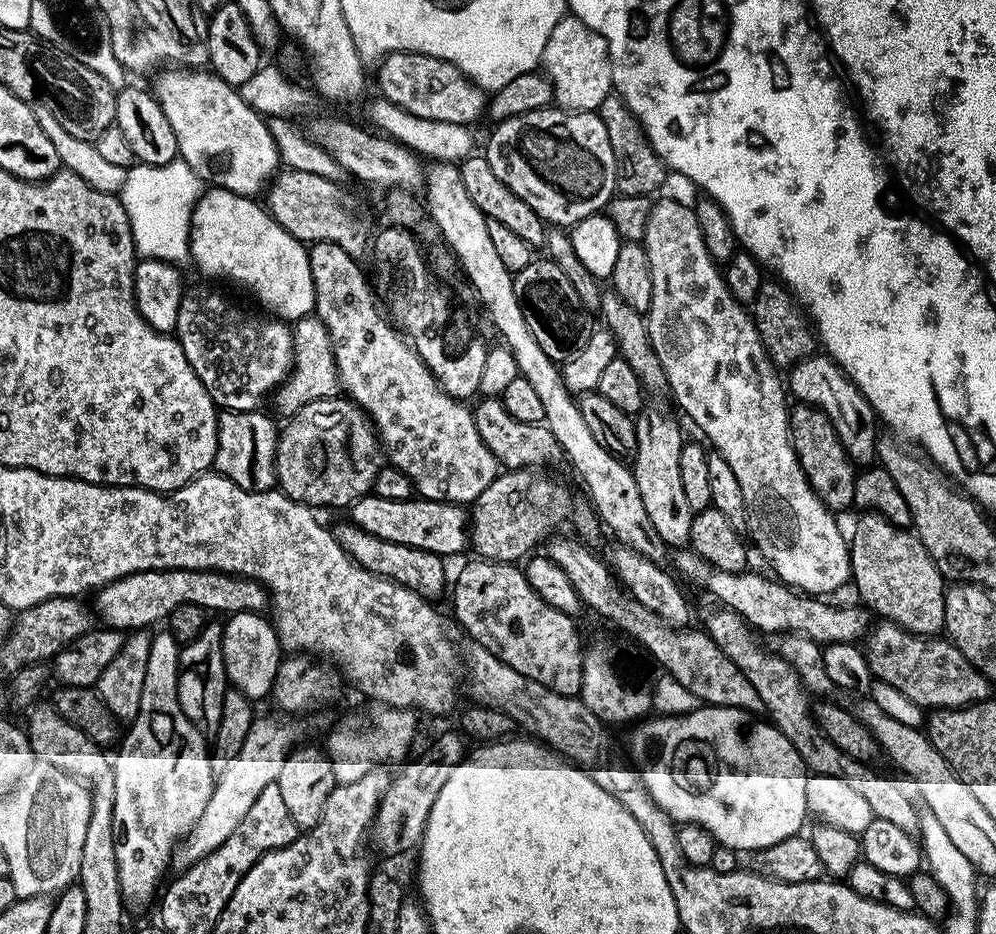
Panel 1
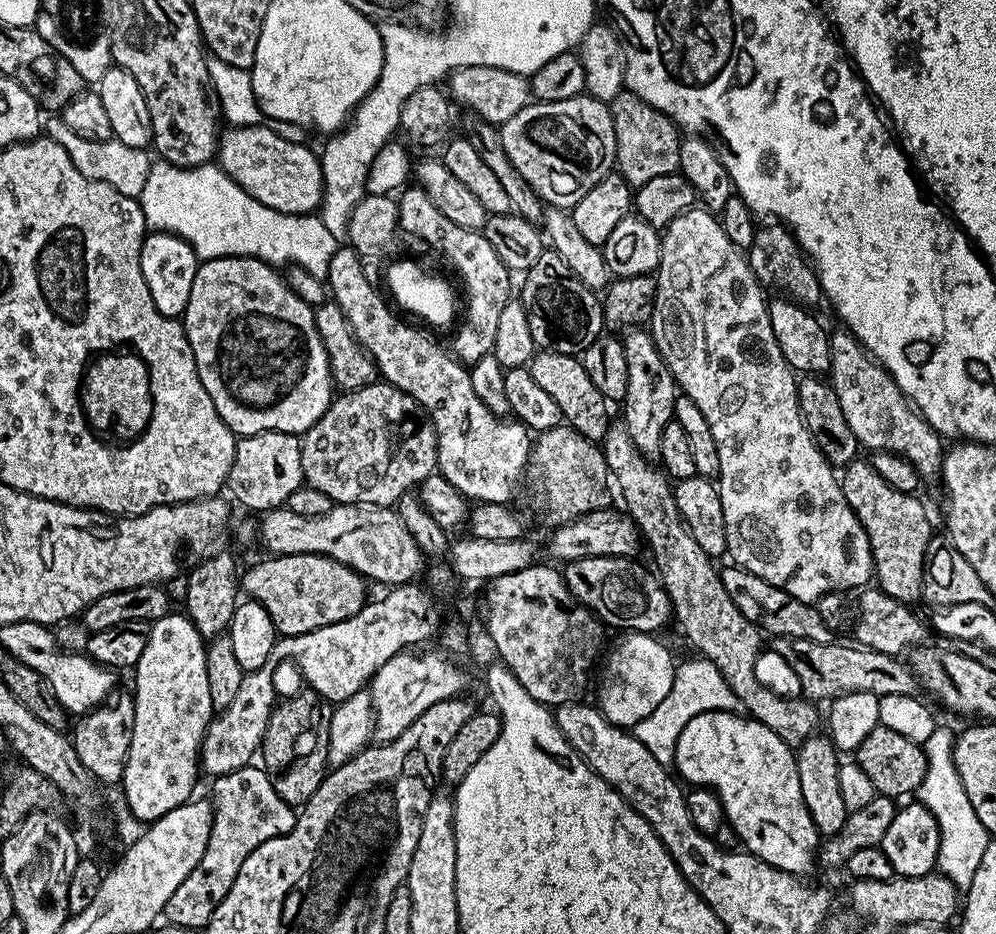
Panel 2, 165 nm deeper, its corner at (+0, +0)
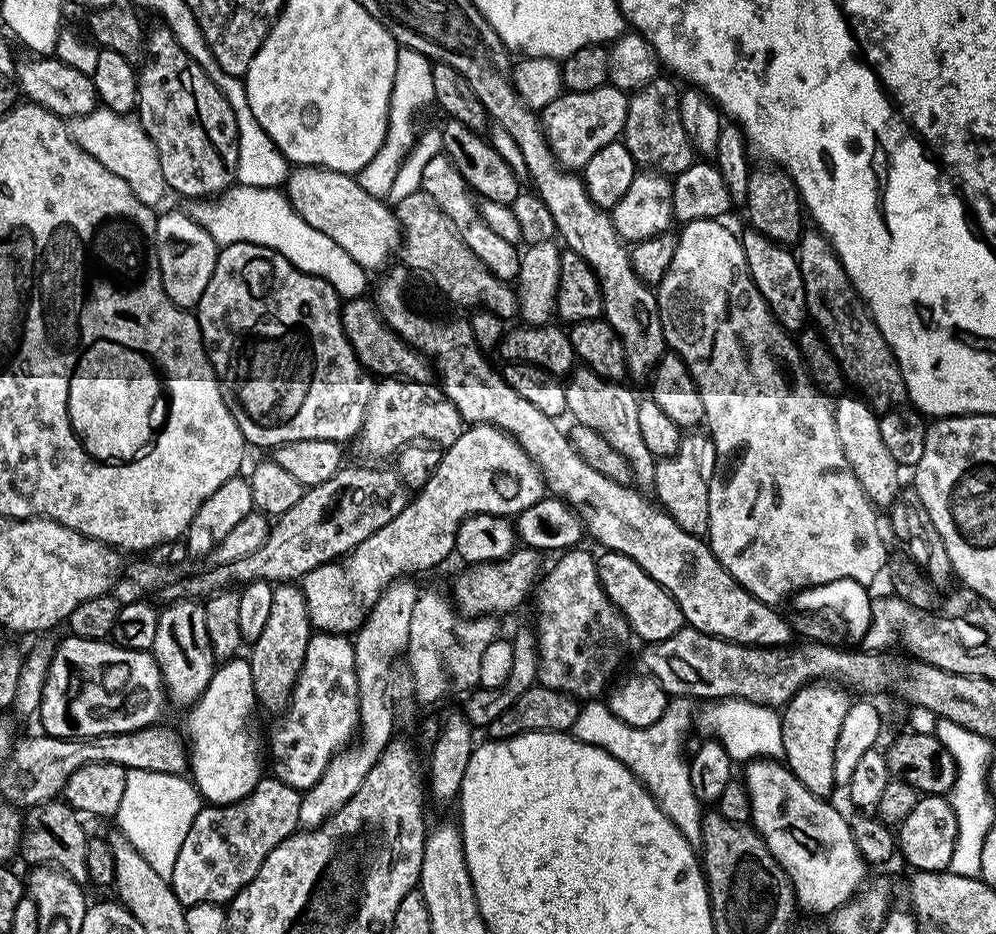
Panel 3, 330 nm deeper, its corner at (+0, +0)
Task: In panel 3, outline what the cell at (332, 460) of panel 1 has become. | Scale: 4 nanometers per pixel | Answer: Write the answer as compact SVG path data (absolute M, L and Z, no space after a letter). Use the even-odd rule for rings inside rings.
M384 378L373 387L372 397L366 406L364 419L359 421L360 437L356 444L364 456L369 456L369 461L384 462L387 458L395 457L400 449L413 442L431 442L441 449L449 448L464 433L466 421L460 417L454 402L445 400L443 395L436 394L432 397L431 387L428 384L419 384L413 380L403 378Z

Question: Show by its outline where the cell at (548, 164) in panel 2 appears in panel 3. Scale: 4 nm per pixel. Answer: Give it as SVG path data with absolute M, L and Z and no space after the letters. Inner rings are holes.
M611 86L585 92L565 91L554 98L554 102L542 110L542 123L556 161L569 170L583 170L586 162L590 162L590 158L594 158L602 146L623 133L628 98L629 93Z

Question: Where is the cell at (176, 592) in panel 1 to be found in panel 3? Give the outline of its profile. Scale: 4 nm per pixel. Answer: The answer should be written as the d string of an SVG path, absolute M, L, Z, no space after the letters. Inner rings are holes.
M473 424L465 427L464 433L449 448L443 449L442 462L432 472L431 478L409 499L408 505L382 530L370 534L366 542L362 542L356 549L348 553L339 562L323 564L310 574L306 574L302 581L306 610L313 629L321 632L339 632L352 634L364 623L369 609L378 602L380 595L393 581L411 577L414 573L424 572L427 568L436 568L456 550L456 535L460 523L468 516L477 516L485 512L491 516L507 516L515 518L522 510L534 506L546 495L544 478L536 463L516 444L513 436L503 432L495 424Z

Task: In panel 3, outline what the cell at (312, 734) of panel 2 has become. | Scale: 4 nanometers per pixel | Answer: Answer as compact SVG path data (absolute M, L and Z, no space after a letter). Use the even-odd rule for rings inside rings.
M299 583L277 584L273 587L274 599L270 605L270 614L262 634L251 641L252 656L247 657L250 674L254 678L256 702L268 712L283 713L288 707L302 662L306 658L306 646L314 635L314 629L308 611L303 587Z

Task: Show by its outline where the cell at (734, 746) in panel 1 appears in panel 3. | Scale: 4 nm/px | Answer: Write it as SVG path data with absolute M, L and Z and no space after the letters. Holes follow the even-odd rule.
M754 759L745 768L748 769L742 773L742 779L750 794L751 827L764 839L770 854L774 854L774 858L790 878L797 905L803 911L805 908L816 916L831 917L832 913L837 912L847 900L851 900L865 883L866 865L858 854L858 846L854 846L848 816L836 808L831 808L827 799L806 790L806 786L802 786L798 778L794 778L789 768L775 759Z

